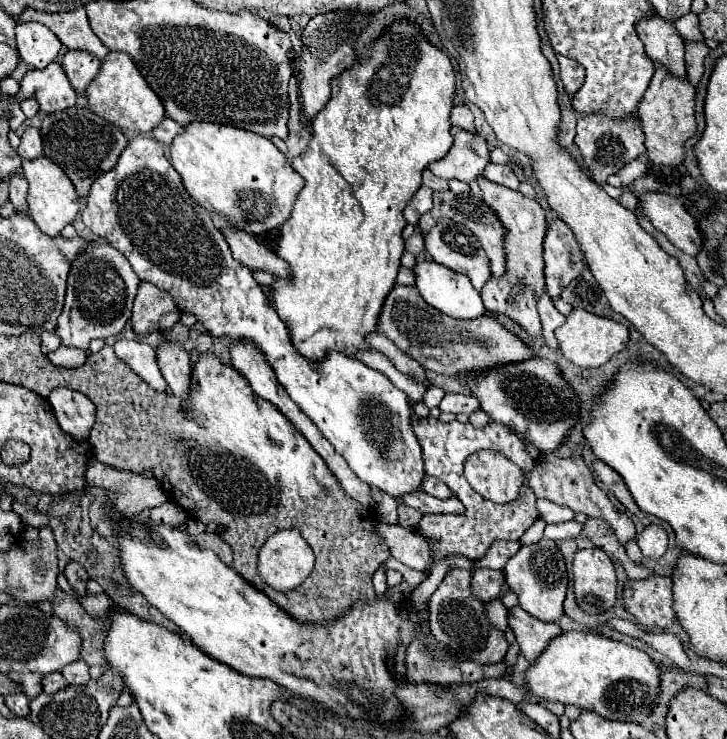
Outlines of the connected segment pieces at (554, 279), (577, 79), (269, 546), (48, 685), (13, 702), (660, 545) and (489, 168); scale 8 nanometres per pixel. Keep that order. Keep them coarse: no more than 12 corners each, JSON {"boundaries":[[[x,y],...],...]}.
{"boundaries":[[[560,219],[544,239],[546,293],[552,301],[586,265]],[[556,55],[560,79],[568,95],[584,83],[584,67]],[[298,529],[260,549],[260,577],[278,591],[298,587],[314,553]],[[50,673],[44,679],[44,693],[58,693],[66,687],[62,673]],[[26,695],[4,697],[8,709],[16,717],[28,717]],[[648,525],[636,539],[642,553],[658,559],[668,537],[660,525]],[[488,163],[484,177],[518,189],[518,177],[508,165]]]}

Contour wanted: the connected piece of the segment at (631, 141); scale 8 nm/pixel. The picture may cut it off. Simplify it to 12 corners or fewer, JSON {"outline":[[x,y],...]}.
{"outline":[[580,115],[576,145],[604,185],[644,155],[638,117]]}

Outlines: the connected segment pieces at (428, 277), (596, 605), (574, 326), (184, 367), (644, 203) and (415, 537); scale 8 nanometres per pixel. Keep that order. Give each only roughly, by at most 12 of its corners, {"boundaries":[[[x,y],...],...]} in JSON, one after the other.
{"boundaries":[[[434,261],[416,263],[416,287],[448,317],[486,313],[466,275]],[[602,549],[574,555],[576,603],[608,611],[618,597],[614,563]],[[572,309],[554,331],[580,367],[608,363],[630,341],[622,323]],[[174,341],[158,349],[158,365],[174,397],[186,399],[190,353]],[[640,193],[640,209],[672,245],[696,257],[694,217],[666,193]],[[378,523],[394,559],[430,567],[430,547],[416,529]]]}

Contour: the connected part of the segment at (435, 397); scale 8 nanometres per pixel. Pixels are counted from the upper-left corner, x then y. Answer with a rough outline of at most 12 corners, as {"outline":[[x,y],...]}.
{"outline":[[432,385],[424,395],[430,409],[438,407],[444,393],[442,387]]}

